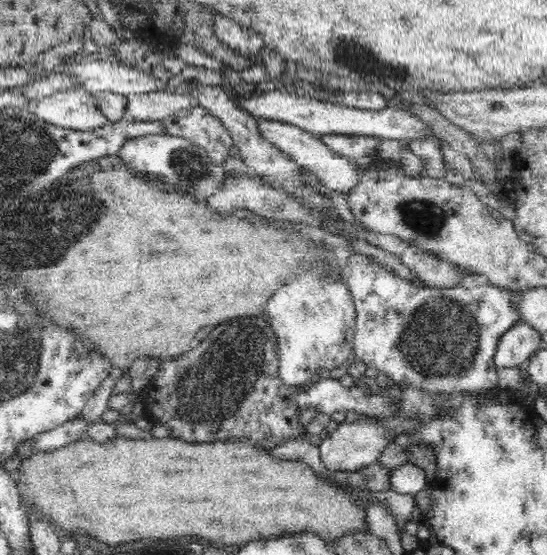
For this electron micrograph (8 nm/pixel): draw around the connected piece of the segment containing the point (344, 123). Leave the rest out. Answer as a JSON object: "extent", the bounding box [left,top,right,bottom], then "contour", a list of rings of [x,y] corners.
{"extent":[234,87,433,143],"contour":[[[274,87],[268,88],[268,95],[262,95],[262,97],[255,97],[257,95],[254,97],[242,96],[234,95],[234,99],[240,107],[251,112],[254,117],[290,123],[290,125],[295,125],[310,134],[362,135],[379,139],[398,139],[402,143],[433,135],[430,128],[416,119],[410,112],[392,109],[390,105],[379,110],[354,109],[340,104],[318,101],[308,96],[292,96],[286,89],[279,87],[276,87],[276,91],[274,91]]]}

